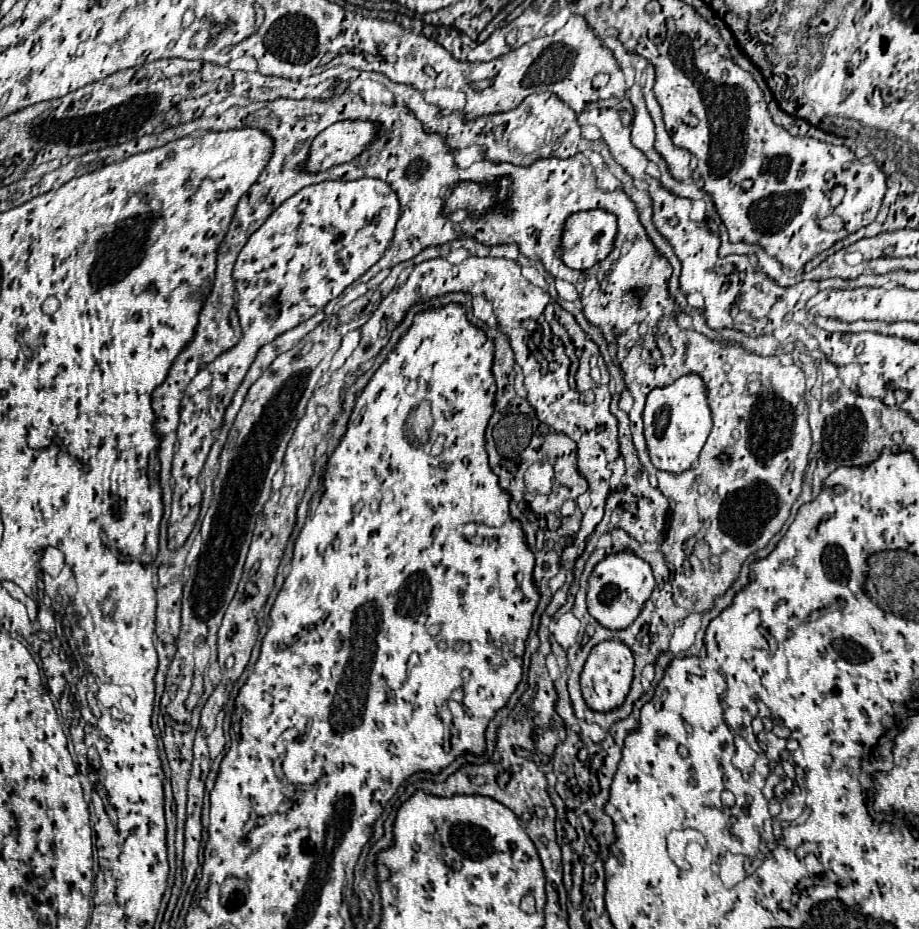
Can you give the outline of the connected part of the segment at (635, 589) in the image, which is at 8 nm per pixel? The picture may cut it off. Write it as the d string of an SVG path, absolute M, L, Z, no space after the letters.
M621 551L617 555L605 557L589 577L587 607L589 613L607 629L627 629L643 609L643 603L651 597L655 589L655 579L649 563L633 555L631 551Z

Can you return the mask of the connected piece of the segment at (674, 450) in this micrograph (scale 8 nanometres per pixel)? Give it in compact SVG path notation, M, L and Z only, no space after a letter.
M685 375L669 387L653 389L647 397L643 421L651 463L657 469L669 473L687 471L699 457L713 427L711 411L707 405L707 387L703 379L699 375Z

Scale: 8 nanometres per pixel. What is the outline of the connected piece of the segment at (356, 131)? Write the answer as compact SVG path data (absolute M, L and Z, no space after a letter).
M339 121L321 131L311 147L305 173L323 173L333 165L341 165L365 151L377 133L371 121Z

